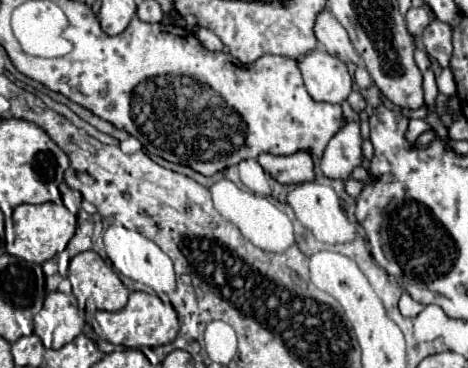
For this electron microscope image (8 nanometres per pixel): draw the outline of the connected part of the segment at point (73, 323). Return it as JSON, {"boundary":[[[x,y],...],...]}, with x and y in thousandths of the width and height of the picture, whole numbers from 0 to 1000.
{"boundary":[[[111,791],[94,818],[90,845],[73,861],[73,905],[98,948],[128,948],[175,905],[179,851],[169,842],[158,802]]]}

